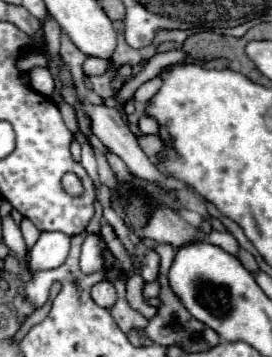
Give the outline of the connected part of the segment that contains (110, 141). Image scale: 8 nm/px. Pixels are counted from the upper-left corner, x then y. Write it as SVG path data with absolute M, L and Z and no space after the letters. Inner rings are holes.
M76 99L84 115L90 119L90 129L92 133L106 145L110 151L114 151L126 165L128 169L146 181L160 183L166 179L164 173L160 173L154 163L144 155L144 151L138 147L136 137L130 133L126 127L124 119L118 113L118 107L104 107L104 105L92 105L86 101Z

